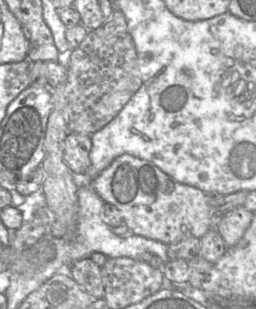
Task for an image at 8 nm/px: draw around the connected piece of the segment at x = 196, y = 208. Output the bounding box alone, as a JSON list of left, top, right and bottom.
[91,154,212,245]

